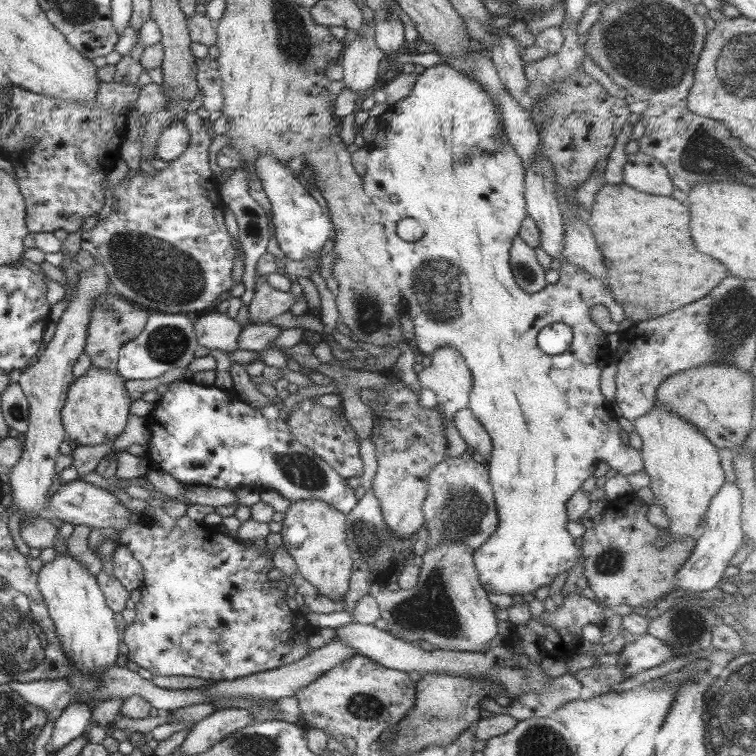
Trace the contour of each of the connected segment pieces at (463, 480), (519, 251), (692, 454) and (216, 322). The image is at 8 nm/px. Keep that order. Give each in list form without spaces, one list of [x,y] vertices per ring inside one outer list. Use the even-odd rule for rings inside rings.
[[[446,453],[444,460],[434,465],[427,474],[427,486],[428,495],[422,508],[425,519],[423,526],[428,528],[427,550],[435,548],[435,545],[440,545],[443,541],[453,541],[464,544],[474,552],[497,530],[499,524],[497,507],[485,463],[477,462],[468,453],[460,457],[450,457]]]
[[[516,236],[509,253],[511,270],[518,286],[531,295],[543,293],[547,286],[545,269],[538,263],[534,248]]]
[[[656,404],[644,416],[638,417],[633,425],[634,431],[642,439],[643,471],[650,476],[649,488],[654,493],[654,504],[660,506],[670,518],[670,525],[666,528],[666,532],[671,537],[680,539],[696,538],[712,498],[725,484],[725,473],[718,455],[719,448],[716,448],[694,424],[690,424],[682,416],[676,416],[674,412],[668,412],[666,408],[658,408]]]
[[[209,313],[202,315],[194,323],[198,344],[211,350],[232,352],[238,349],[238,337],[244,326],[226,315]]]

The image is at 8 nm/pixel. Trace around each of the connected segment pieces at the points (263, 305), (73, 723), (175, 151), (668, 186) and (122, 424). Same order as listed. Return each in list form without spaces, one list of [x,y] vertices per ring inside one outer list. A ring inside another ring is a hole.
[[[265,276],[257,277],[254,282],[254,296],[249,304],[249,316],[254,323],[269,323],[276,316],[290,311],[292,305],[305,298],[304,292],[294,296],[292,292],[280,292],[272,288],[265,280]]]
[[[71,702],[54,722],[54,733],[49,743],[53,745],[54,752],[63,749],[74,738],[83,736],[86,725],[90,723],[90,717],[92,717],[90,705]]]
[[[182,119],[174,120],[161,135],[156,144],[156,156],[168,162],[176,160],[189,146],[190,134]]]
[[[644,152],[628,154],[622,172],[623,183],[644,194],[672,196],[674,192],[675,186],[666,168]]]
[[[90,367],[90,370],[76,378],[67,392],[62,409],[62,422],[66,437],[82,446],[94,446],[115,441],[126,428],[133,400],[126,392],[126,380],[118,372],[104,368]]]

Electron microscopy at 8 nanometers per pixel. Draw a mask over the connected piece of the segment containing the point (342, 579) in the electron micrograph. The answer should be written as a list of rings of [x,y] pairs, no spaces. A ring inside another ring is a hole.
[[[322,500],[292,502],[282,523],[283,547],[298,566],[298,573],[330,600],[341,600],[350,588],[353,559],[346,545],[346,515]]]

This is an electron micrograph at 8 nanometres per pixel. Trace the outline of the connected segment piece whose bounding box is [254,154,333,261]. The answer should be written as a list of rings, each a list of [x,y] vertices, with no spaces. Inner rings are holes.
[[[260,154],[256,158],[256,176],[258,176],[264,192],[272,205],[272,221],[275,236],[284,256],[295,261],[313,257],[321,251],[326,240],[332,234],[332,224],[328,210],[318,205],[318,202],[306,188],[294,177],[293,170],[272,156]]]

